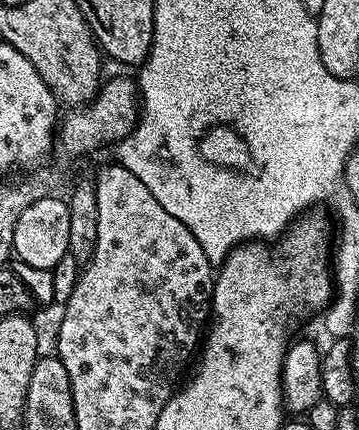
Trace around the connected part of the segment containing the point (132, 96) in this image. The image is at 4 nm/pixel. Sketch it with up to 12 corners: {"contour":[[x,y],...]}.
{"contour":[[114,75],[88,109],[70,109],[56,143],[70,155],[134,132],[138,84]]}

